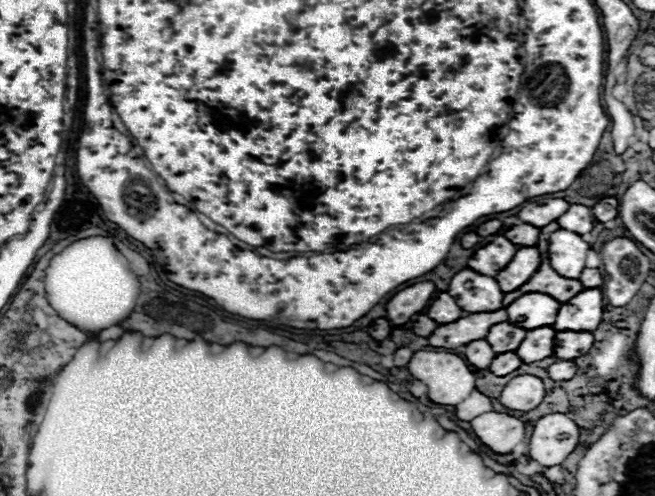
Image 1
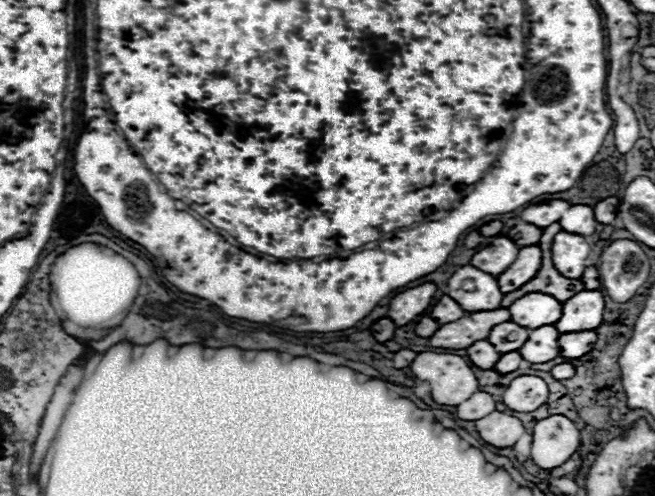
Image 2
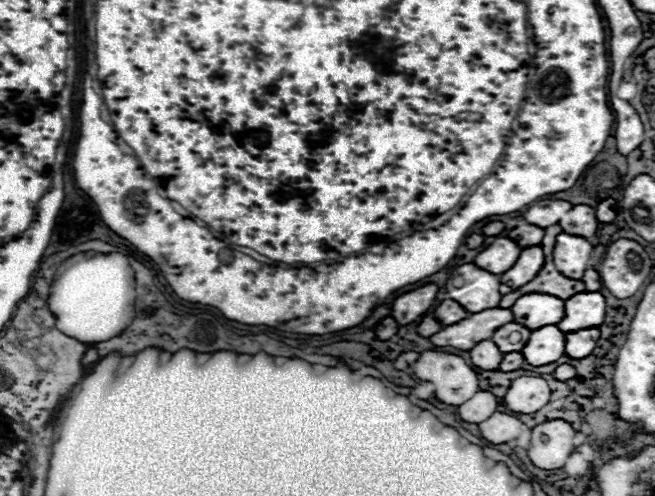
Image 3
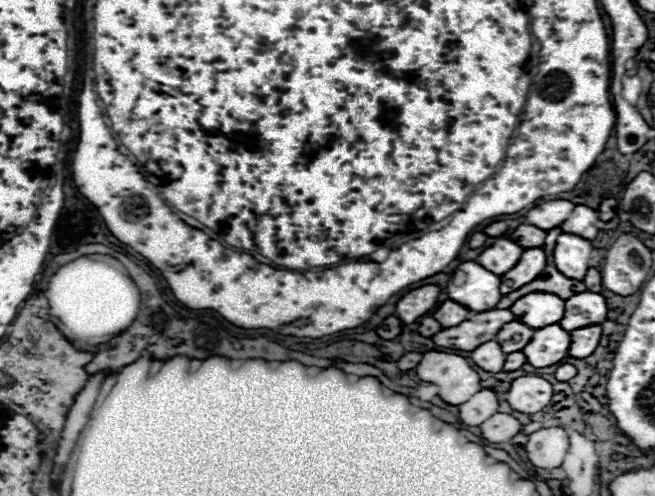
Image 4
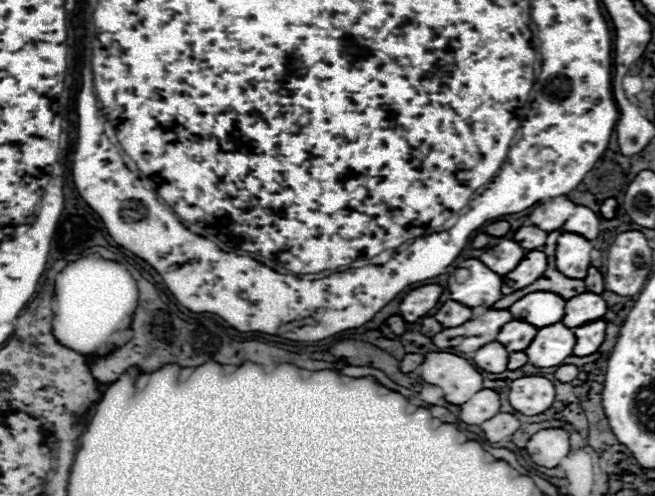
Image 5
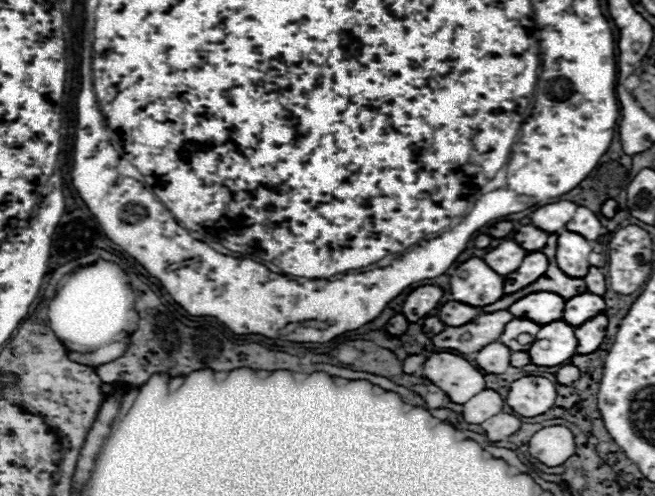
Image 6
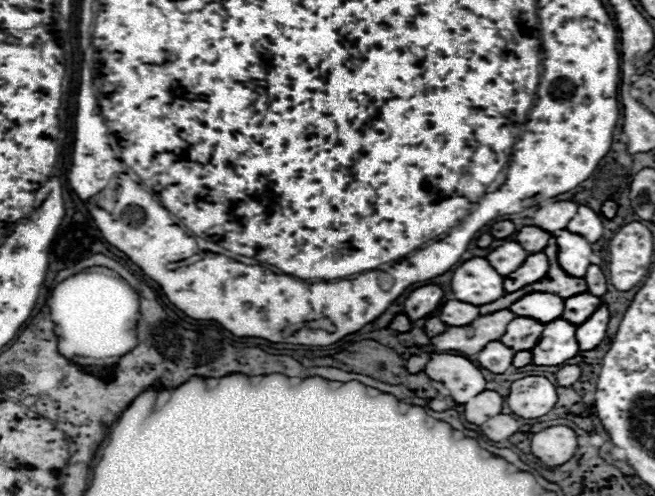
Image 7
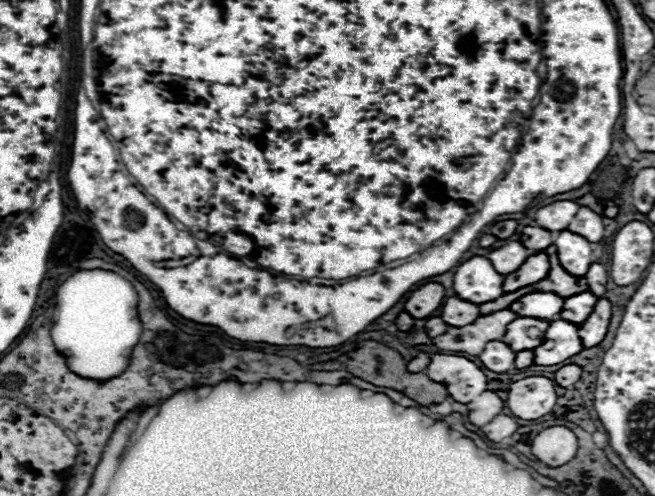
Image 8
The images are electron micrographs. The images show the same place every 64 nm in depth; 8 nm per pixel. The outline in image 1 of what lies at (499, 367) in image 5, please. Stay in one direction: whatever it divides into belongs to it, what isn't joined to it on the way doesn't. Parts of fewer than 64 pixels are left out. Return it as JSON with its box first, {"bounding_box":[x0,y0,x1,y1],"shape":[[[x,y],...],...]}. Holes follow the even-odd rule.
{"bounding_box":[464,340,496,368],"shape":[[[472,340],[464,346],[464,356],[472,366],[488,368],[488,364],[496,356],[496,352],[492,350],[492,346],[486,340]]]}

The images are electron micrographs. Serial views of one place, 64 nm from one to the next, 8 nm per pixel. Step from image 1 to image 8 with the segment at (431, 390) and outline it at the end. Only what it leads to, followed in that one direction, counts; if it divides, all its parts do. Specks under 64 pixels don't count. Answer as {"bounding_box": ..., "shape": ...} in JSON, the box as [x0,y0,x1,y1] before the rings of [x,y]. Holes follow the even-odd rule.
{"bounding_box":[424,354,486,404],"shape":[[[432,354],[424,374],[430,380],[444,384],[448,394],[462,404],[468,404],[468,400],[474,400],[480,392],[486,392],[484,372],[462,356]]]}

